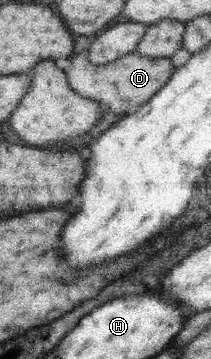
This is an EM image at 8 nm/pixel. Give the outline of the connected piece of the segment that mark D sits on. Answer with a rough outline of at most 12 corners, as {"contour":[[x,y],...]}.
{"contour":[[72,55],[68,85],[130,115],[175,72],[170,58]]}

